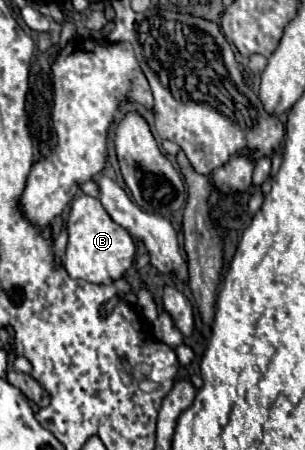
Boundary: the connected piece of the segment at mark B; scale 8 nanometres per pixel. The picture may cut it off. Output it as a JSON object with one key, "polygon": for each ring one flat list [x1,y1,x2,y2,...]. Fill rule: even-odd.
{"polygon":[[79,196,71,204,71,214,67,220,69,244,65,250,65,268,71,278,79,278,91,284,111,284,119,280,131,266,135,258,135,244,131,234,115,224,103,204,93,196]]}

